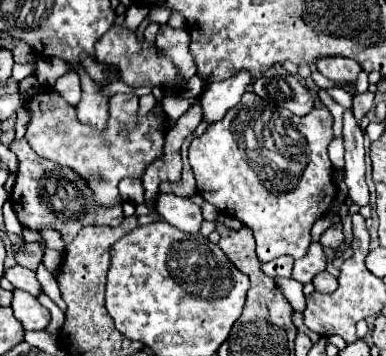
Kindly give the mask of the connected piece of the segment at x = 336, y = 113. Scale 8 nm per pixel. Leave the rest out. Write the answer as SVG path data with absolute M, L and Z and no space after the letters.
M320 89L318 92L318 96L322 103L329 109L331 112L334 123L333 123L333 132L335 132L335 136L339 136L342 133L342 116L344 112L344 108L335 102L324 89Z

